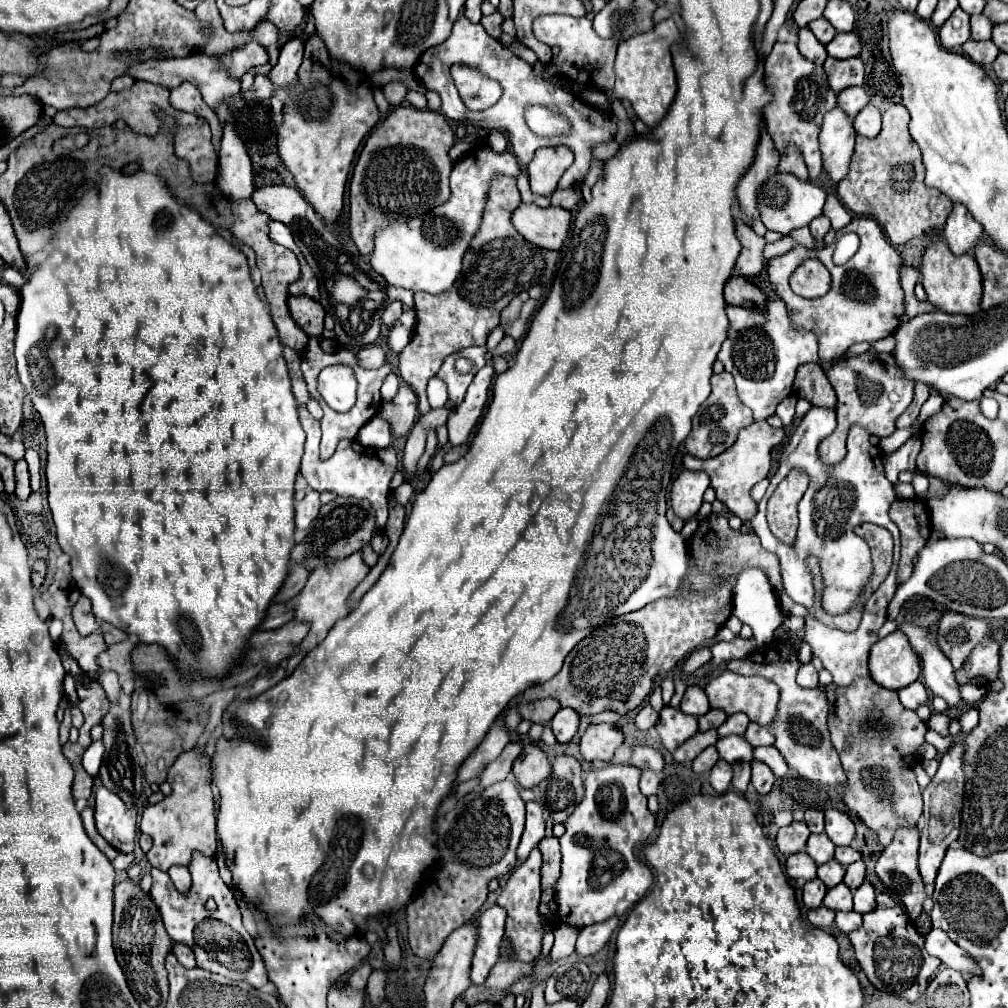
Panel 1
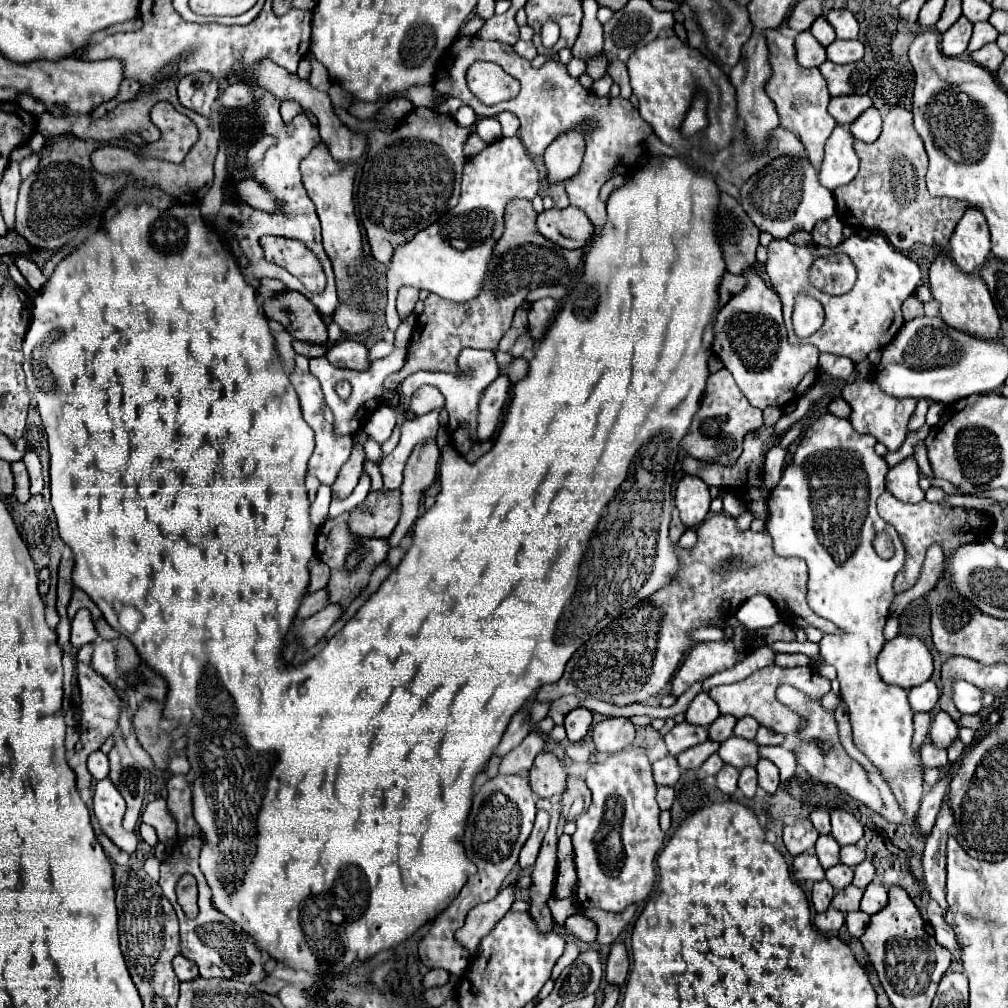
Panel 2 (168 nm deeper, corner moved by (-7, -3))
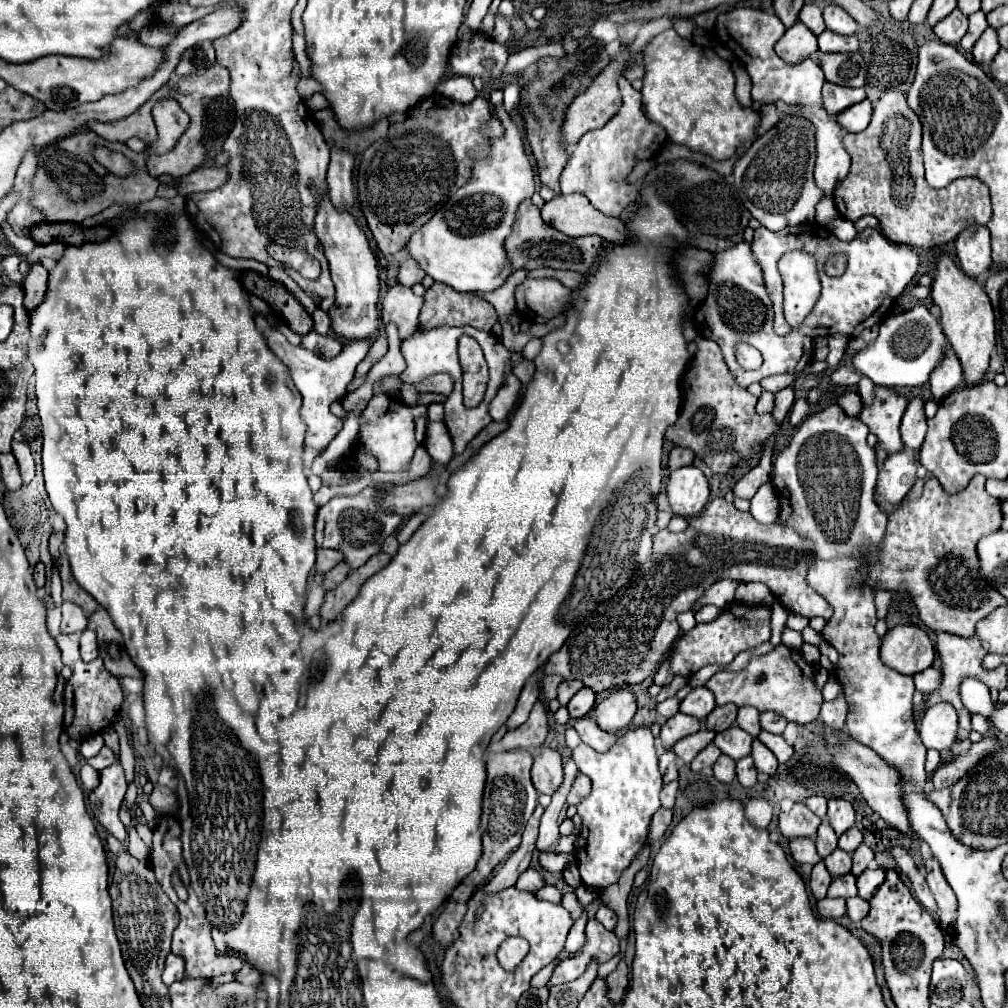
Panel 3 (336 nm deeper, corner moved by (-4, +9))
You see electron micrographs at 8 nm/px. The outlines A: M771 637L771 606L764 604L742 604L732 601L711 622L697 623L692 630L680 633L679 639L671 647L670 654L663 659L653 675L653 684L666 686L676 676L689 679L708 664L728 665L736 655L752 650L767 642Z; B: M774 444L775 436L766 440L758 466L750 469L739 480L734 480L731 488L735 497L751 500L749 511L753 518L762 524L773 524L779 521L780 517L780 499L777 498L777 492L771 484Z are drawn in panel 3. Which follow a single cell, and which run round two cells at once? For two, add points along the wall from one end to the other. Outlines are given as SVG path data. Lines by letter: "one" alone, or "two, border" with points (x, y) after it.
A: one
B: two, border (770, 481), (762, 483), (751, 499)

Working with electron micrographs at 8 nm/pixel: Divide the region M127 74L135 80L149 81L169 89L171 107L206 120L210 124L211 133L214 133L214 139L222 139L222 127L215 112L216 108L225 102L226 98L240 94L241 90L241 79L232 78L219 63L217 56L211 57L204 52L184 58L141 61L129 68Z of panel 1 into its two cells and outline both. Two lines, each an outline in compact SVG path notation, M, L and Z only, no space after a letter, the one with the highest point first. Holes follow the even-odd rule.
M204 52L192 54L184 58L141 61L129 68L127 74L135 80L149 81L149 83L161 85L161 87L165 87L169 91L183 82L190 82L200 90L204 102L213 111L216 111L216 108L225 102L226 98L240 94L241 90L241 79L232 78L225 70L225 67L219 63L217 56L211 57Z
M183 82L178 87L174 87L169 92L169 102L171 107L177 109L177 111L193 113L193 115L206 120L210 124L211 133L214 133L214 139L222 139L219 117L215 111L206 105L200 90L194 84Z

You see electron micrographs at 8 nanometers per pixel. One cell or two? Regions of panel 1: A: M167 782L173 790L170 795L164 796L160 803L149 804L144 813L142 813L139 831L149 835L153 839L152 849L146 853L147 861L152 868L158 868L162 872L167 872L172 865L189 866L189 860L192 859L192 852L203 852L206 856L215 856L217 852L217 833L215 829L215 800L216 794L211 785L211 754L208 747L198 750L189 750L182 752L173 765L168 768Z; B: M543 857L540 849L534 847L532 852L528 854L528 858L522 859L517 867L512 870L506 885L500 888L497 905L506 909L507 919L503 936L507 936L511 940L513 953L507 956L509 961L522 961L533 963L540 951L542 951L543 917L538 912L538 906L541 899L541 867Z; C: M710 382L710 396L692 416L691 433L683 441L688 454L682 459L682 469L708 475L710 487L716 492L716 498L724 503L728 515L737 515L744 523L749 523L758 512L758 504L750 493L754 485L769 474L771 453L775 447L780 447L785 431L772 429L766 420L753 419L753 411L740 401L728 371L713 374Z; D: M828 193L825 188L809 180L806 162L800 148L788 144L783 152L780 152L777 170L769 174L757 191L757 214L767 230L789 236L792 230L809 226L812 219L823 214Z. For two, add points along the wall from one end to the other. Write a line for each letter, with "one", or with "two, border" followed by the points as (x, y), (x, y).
A: one
B: one
C: two, border (754, 421), (744, 426), (738, 432), (733, 443), (717, 455), (700, 458), (688, 454)
D: two, border (776, 171), (790, 172), (799, 178), (808, 180)

